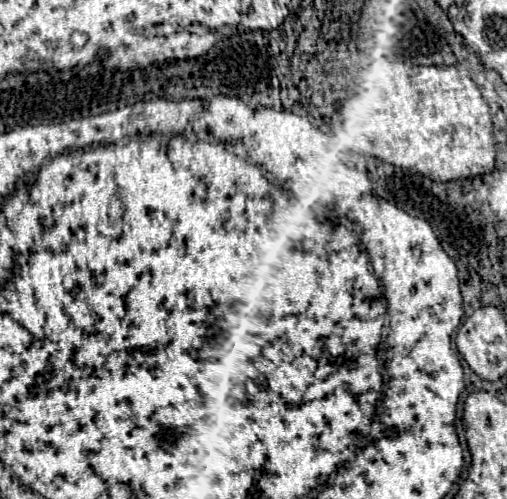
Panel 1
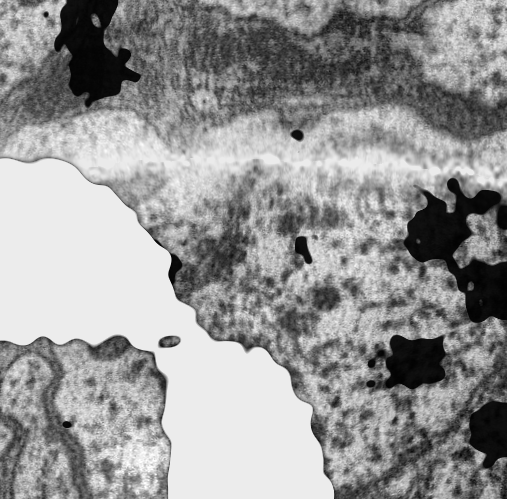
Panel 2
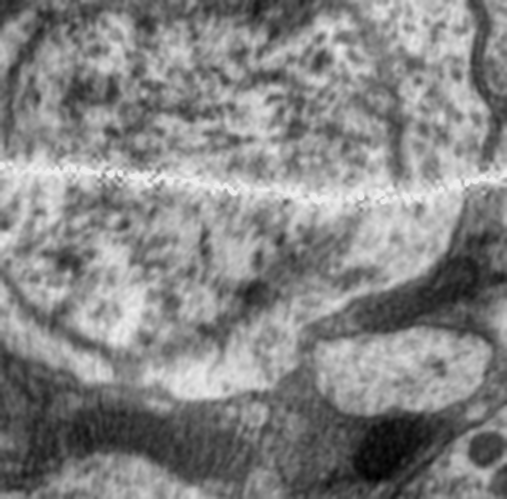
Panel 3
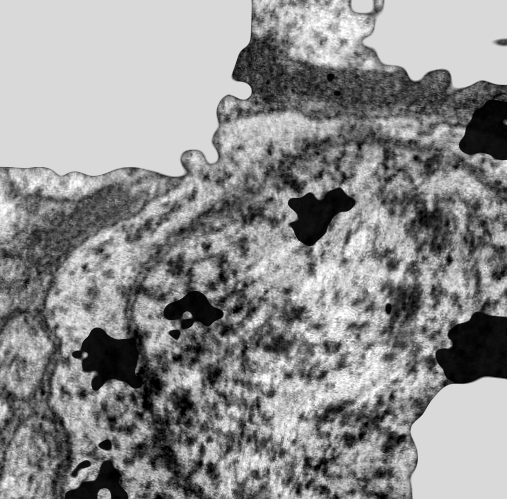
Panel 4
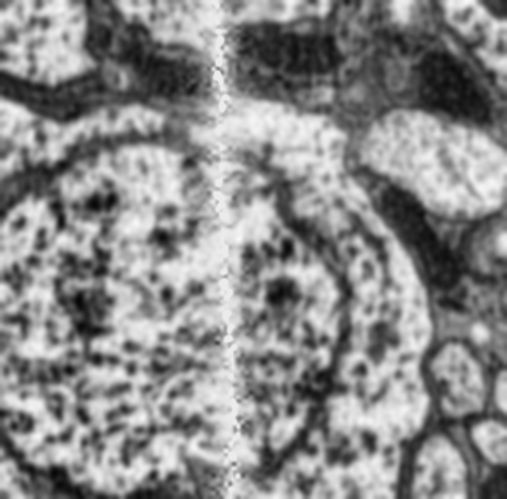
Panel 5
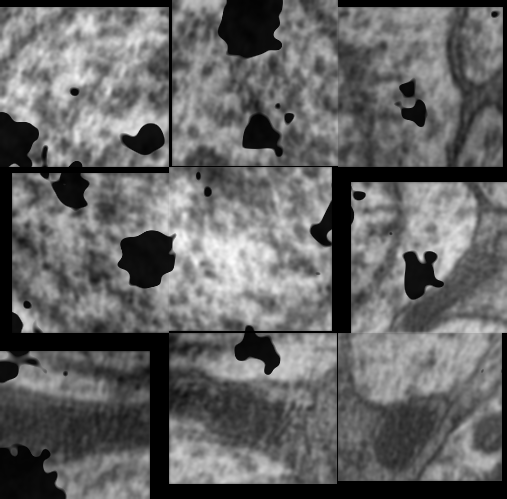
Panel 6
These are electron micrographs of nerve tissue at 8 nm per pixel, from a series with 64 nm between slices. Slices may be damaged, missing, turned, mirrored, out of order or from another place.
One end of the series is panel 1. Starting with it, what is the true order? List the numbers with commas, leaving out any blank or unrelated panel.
1, 6, 4, 3, 5, 2

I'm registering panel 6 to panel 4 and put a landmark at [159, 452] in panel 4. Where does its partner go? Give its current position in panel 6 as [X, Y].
[346, 62]

